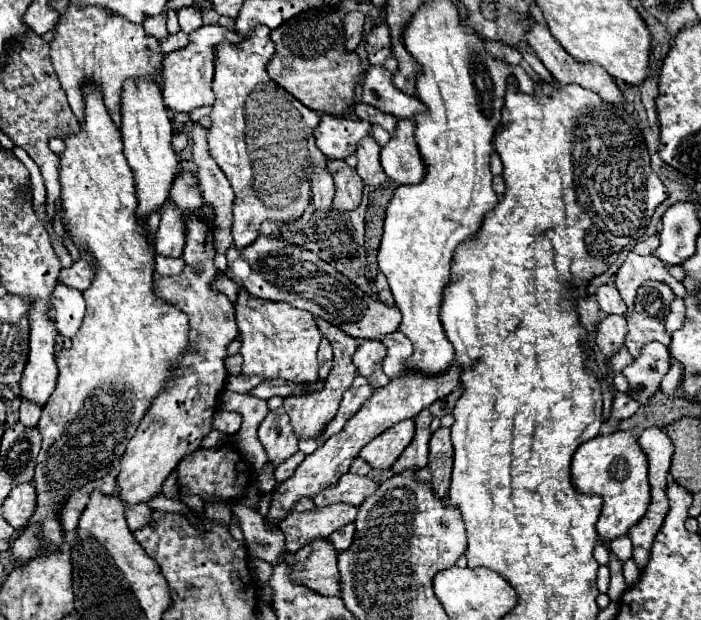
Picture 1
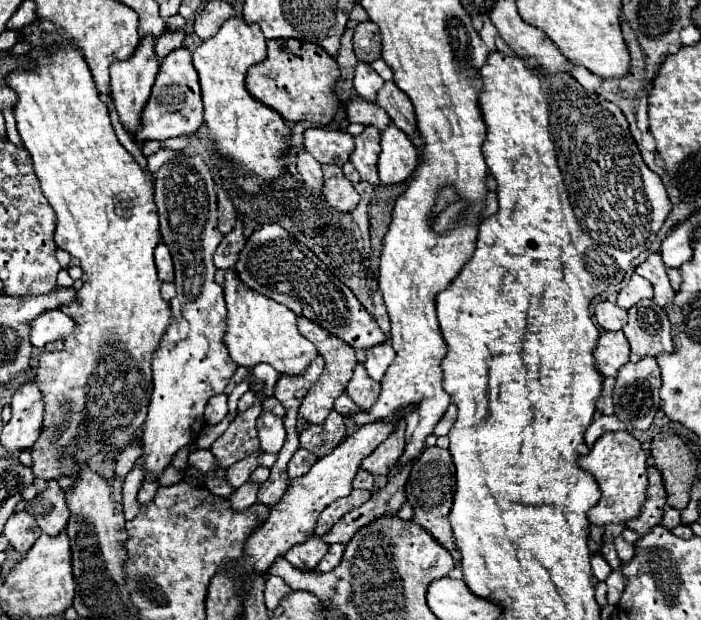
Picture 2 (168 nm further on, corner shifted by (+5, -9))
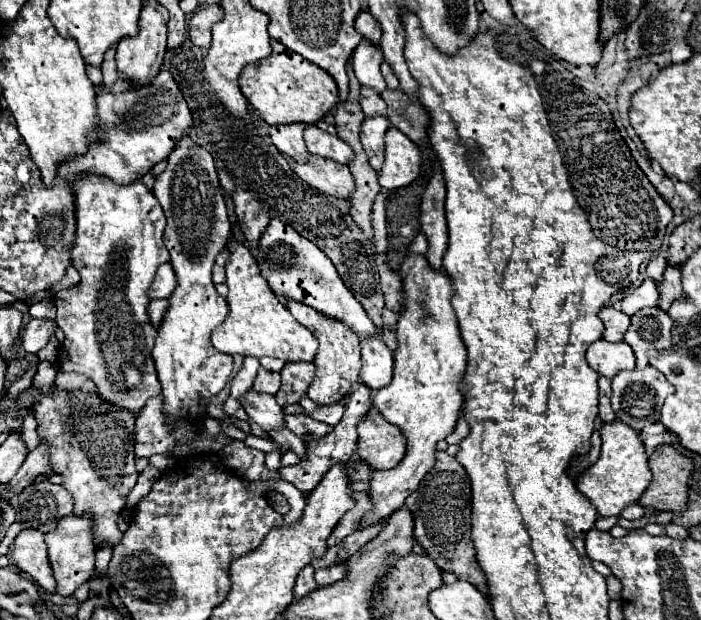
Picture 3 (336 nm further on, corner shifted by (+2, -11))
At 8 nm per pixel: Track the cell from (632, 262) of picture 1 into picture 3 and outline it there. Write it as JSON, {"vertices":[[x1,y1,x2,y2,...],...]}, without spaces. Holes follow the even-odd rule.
{"vertices":[[644,279,638,289,634,289,630,295,622,299,622,311,626,315,634,315,638,309,644,307,656,307,658,301,658,289,652,279]]}

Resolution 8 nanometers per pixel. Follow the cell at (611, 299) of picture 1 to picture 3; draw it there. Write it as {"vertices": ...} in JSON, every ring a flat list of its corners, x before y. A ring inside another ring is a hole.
{"vertices":[[604,307,600,309,600,319,604,323,604,339,606,341,620,341,624,337,624,333,630,327,630,317,614,307]]}

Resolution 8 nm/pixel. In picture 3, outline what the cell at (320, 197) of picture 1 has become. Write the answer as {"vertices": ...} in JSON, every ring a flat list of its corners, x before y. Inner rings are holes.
{"vertices":[[294,123,294,125,282,125,282,127,270,127,270,137,272,143,288,157,292,157,298,163,308,163,310,151,306,149,304,143,304,123]]}

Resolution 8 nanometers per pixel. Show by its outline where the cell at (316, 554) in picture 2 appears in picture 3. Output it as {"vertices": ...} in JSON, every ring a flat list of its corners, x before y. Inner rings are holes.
{"vertices":[[306,565,306,567,298,573,298,577,296,577,296,585,294,585,294,595,296,595,296,599,300,599,300,597,304,597,306,593,314,591,314,587,316,587,314,567,312,567,312,565]]}

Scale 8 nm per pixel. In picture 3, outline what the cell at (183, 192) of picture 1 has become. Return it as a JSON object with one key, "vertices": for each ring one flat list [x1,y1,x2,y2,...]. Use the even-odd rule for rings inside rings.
{"vertices":[[190,137,182,139,168,155,168,167,156,177,154,195,168,221,164,245,170,251,178,287,170,295,170,307,158,327,152,357,162,385,162,413,168,423,176,423,178,419,204,417,210,401,232,375,232,357,216,351,210,341,210,333,228,317,228,303,214,289,212,265,216,255,226,247,232,229,214,159]]}

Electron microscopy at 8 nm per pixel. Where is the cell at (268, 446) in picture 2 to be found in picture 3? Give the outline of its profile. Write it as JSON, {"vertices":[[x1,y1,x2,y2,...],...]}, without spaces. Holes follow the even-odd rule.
{"vertices":[[248,391,240,403,244,405,248,417,264,431,276,431,280,427,284,427,284,413,282,407,276,403,274,395,266,395,266,393,256,393,256,391]]}

